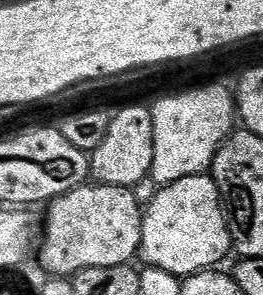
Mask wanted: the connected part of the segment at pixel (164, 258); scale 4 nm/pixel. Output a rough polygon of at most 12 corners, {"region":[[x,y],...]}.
{"region":[[211,175],[143,209],[139,259],[181,278],[233,251]]}

